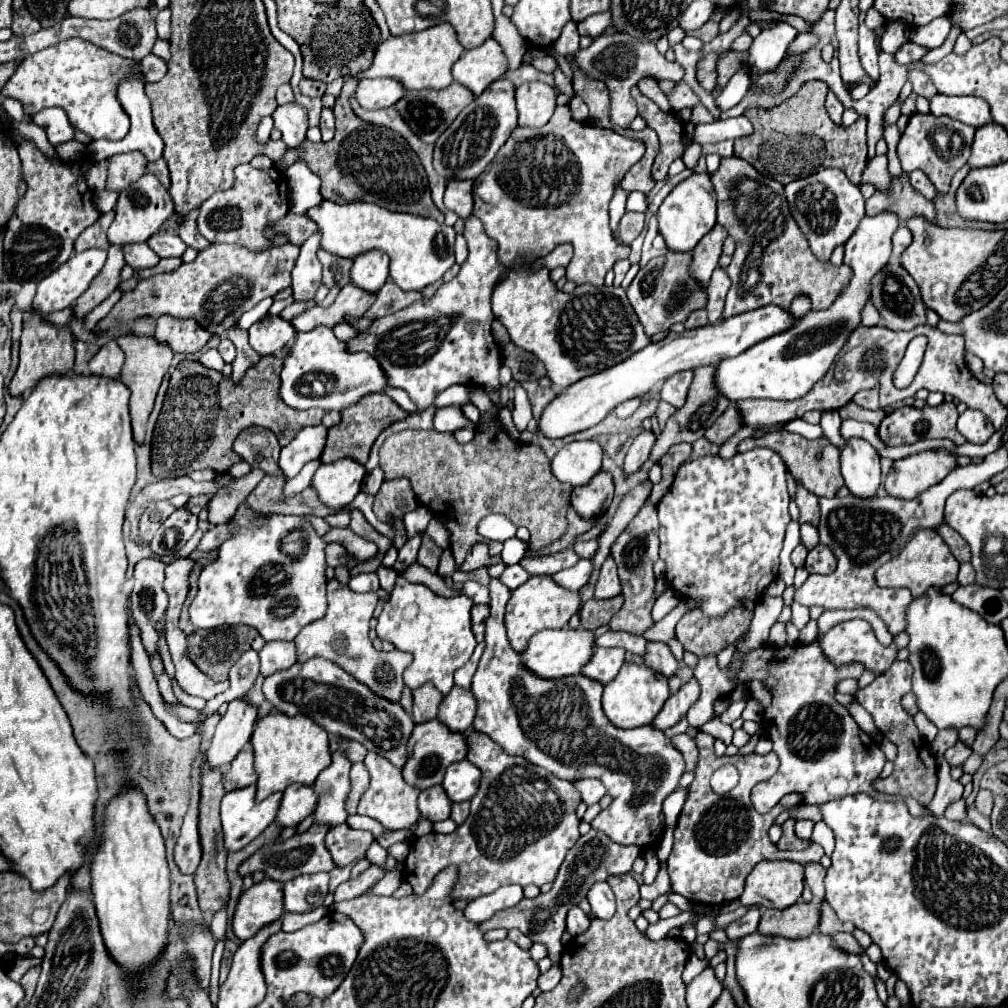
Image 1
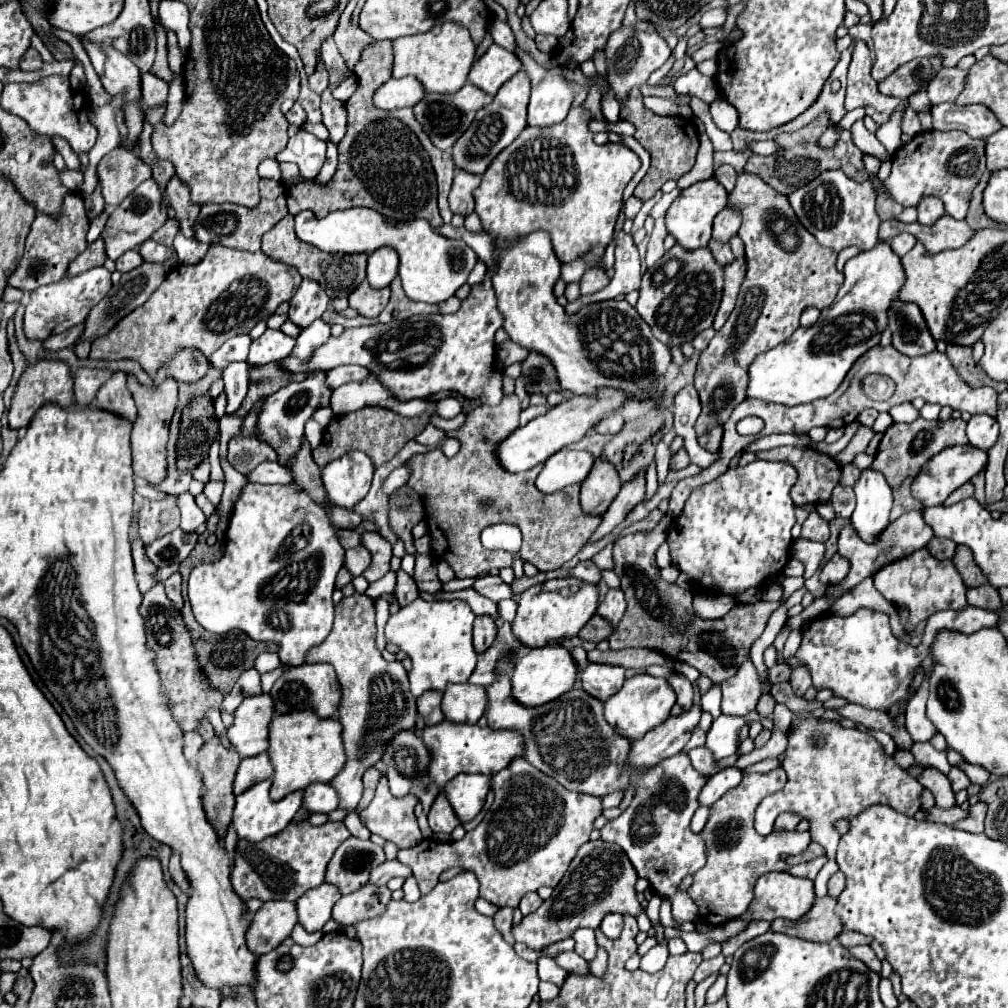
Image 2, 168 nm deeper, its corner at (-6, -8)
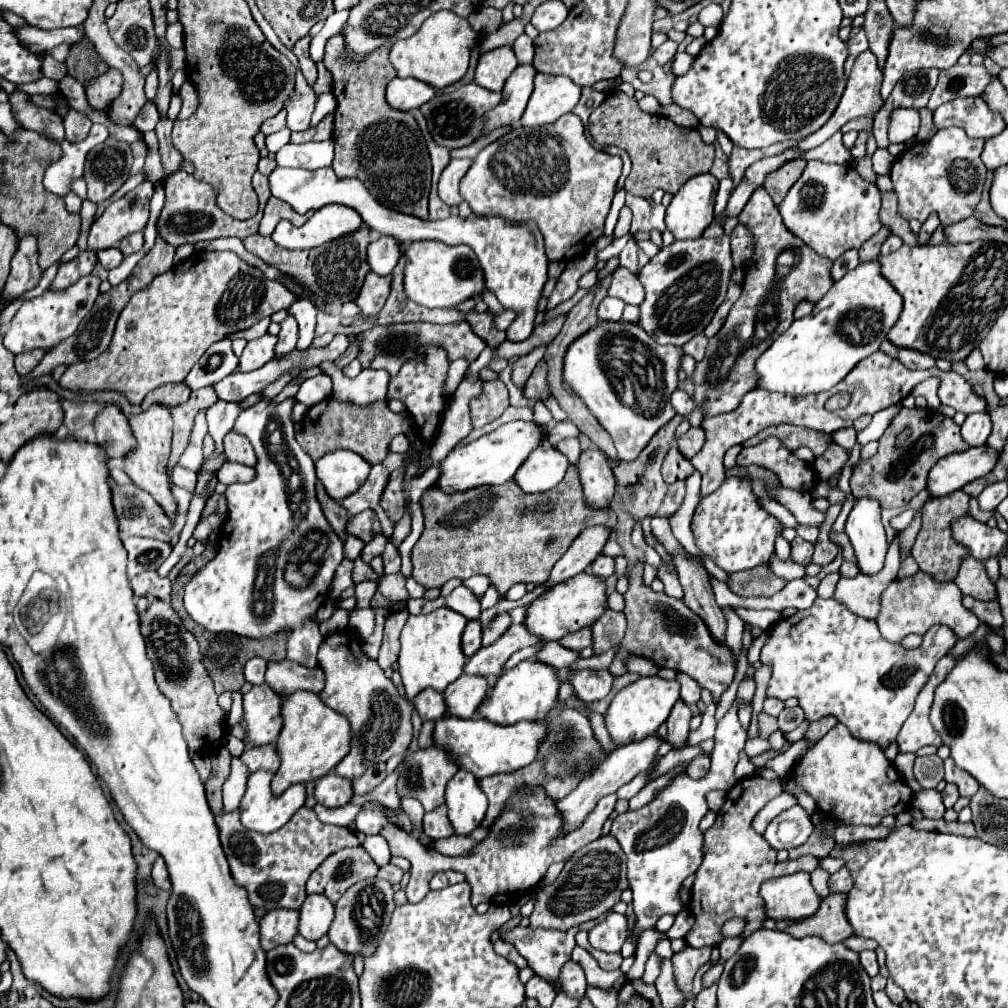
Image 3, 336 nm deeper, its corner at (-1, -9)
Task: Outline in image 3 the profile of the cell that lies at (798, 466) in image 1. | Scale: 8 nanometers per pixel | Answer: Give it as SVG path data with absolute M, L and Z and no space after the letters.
M774 436L762 440L760 444L756 444L752 448L744 448L738 454L736 462L738 462L738 466L750 466L752 462L758 466L764 466L780 478L784 488L794 488L794 490L802 490L802 492L808 492L814 486L814 482L818 480L812 466L808 462L802 462L800 458L796 458Z

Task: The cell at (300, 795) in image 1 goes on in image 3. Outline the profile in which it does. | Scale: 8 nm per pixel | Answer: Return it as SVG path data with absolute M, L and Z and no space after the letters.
M334 772L326 774L326 778L322 776L316 784L314 796L320 804L324 804L326 808L338 808L350 802L350 798L354 796L352 790L352 782L346 782L346 778L338 778Z

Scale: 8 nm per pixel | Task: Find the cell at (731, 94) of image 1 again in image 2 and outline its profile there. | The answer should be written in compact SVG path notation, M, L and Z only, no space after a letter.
M721 93L715 97L715 103L711 103L711 117L715 125L727 133L731 133L739 125L737 109Z

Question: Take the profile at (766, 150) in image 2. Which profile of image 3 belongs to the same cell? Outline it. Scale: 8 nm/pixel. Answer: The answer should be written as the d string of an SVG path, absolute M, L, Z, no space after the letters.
M836 132L830 140L826 140L822 146L810 150L806 160L824 160L824 162L834 162L834 164L848 164L852 160L852 154L848 148L842 144L842 132Z

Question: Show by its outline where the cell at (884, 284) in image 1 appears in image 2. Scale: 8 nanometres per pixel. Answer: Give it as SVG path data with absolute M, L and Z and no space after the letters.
M897 297L891 303L891 309L887 309L887 317L895 349L909 357L925 355L935 349L935 339L927 333L927 323L915 303L907 303Z

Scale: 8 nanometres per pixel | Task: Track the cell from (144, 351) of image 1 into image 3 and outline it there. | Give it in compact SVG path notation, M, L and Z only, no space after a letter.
M154 404L150 406L146 412L138 414L138 416L130 416L130 428L134 432L134 438L138 442L134 454L128 454L122 464L124 464L124 472L130 476L130 480L140 486L142 490L146 490L160 506L162 510L166 510L166 516L174 522L176 518L176 498L172 496L170 490L170 478L168 478L168 456L170 456L170 444L172 444L172 416L170 410Z

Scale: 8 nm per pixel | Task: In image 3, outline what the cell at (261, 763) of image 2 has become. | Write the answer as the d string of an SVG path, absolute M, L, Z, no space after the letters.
M266 744L266 746L254 746L244 750L244 754L240 756L240 760L248 766L250 772L256 772L260 768L276 772L280 762L278 762L278 752L274 750L274 744Z

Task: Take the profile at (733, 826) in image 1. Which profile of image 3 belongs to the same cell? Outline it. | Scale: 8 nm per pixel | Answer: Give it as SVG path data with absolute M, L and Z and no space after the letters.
M752 776L746 780L740 780L730 792L722 806L722 810L716 816L714 826L704 832L704 842L708 846L702 866L696 870L696 880L692 886L692 898L690 898L690 912L696 918L696 924L692 930L684 936L686 944L692 948L702 946L718 946L722 936L722 926L730 918L744 918L746 928L740 934L740 938L748 938L752 932L760 930L766 920L764 902L760 896L760 886L778 876L788 876L794 872L812 872L818 866L818 860L814 856L800 856L796 860L779 862L777 853L770 844L754 832L752 820L766 806L768 800L776 798L782 792L782 780L764 780L762 776Z

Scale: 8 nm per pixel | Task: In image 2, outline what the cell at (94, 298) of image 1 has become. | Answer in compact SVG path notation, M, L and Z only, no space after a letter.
M83 323L71 327L67 333L61 333L61 335L57 333L55 337L49 337L49 339L45 341L45 347L47 347L47 349L63 349L63 347L71 347L71 345L75 345L75 341L77 341L81 335L83 335Z

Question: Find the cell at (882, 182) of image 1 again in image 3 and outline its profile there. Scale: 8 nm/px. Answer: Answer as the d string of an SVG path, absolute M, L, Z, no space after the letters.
M944 128L930 142L918 142L896 158L890 178L898 194L898 210L906 220L920 220L936 212L944 226L972 216L986 182L986 166L980 160L984 140L972 140L962 128Z

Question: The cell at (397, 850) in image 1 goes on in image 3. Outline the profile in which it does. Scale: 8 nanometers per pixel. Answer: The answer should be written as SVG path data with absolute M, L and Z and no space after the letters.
M376 802L364 804L362 812L356 818L356 830L362 834L378 834L380 828L384 828L386 824L392 824L392 822L382 814L382 806Z

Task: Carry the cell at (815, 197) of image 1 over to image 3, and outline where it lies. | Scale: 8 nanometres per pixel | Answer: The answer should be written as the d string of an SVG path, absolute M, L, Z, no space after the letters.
M808 160L802 176L790 188L782 204L778 206L784 224L792 234L802 238L820 256L830 260L840 258L850 248L860 248L880 228L880 190L860 178L854 166L826 164L820 160Z

